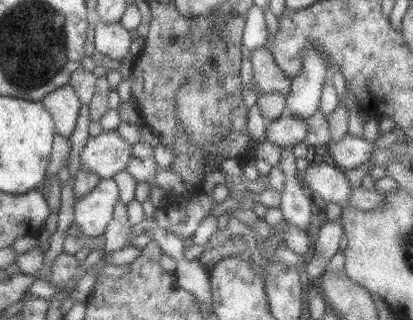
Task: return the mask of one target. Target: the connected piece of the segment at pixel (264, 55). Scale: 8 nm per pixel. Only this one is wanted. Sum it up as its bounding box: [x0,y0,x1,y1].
[250,47,292,97]

